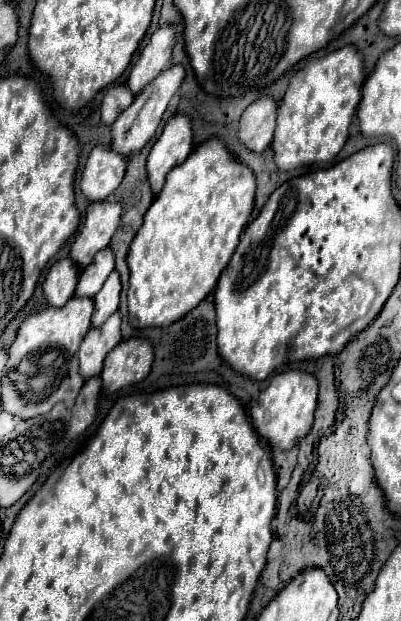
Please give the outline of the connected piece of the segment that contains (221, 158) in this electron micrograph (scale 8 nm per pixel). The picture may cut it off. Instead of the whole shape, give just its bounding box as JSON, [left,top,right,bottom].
[126,137,256,327]

